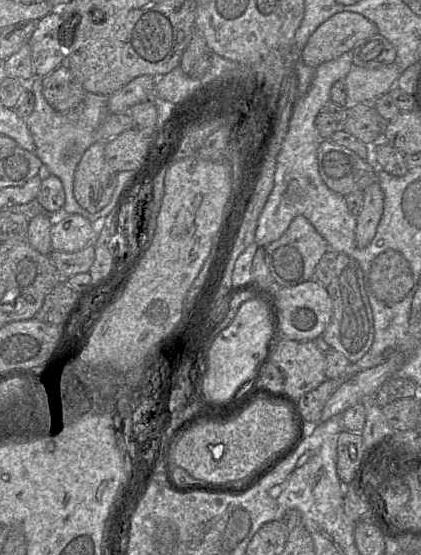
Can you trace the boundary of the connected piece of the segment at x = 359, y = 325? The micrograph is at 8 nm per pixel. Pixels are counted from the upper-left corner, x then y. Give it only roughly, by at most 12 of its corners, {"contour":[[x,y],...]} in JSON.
{"contour":[[327,251],[314,279],[332,301],[322,339],[354,364],[374,340],[362,269]]}

